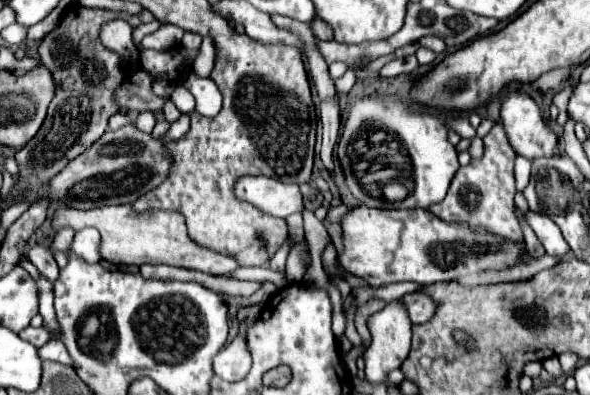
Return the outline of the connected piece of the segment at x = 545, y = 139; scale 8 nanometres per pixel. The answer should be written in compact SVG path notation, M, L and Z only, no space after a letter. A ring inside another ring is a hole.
M521 91L511 93L501 105L501 123L503 123L507 139L509 139L509 143L517 155L521 155L529 161L539 159L539 157L547 157L547 155L563 155L563 151L559 149L557 135L543 123L541 111L529 95L525 95Z

